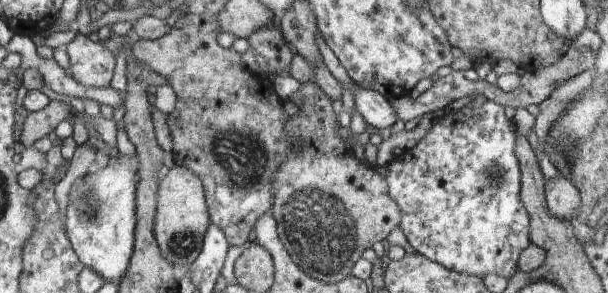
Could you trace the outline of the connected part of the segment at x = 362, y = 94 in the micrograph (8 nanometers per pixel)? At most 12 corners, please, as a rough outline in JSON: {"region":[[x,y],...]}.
{"region":[[352,81],[356,109],[371,130],[398,120],[392,100]]}

